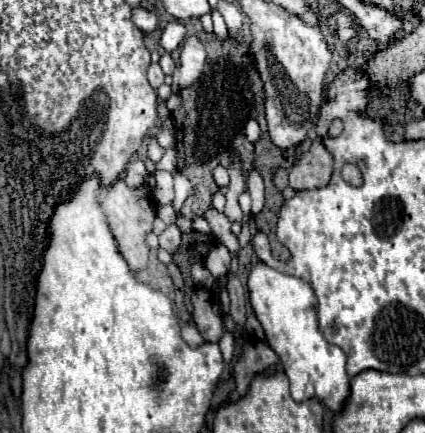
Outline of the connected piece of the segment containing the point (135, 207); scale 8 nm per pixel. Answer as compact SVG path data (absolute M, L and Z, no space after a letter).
M118 178L108 190L106 196L102 200L102 208L104 214L108 218L108 224L112 228L112 234L116 236L118 248L124 256L124 260L128 260L128 266L136 272L136 270L144 270L148 264L148 244L146 244L146 234L152 232L152 222L156 218L156 202L152 196L150 186L142 184L136 188L130 188L122 178Z

